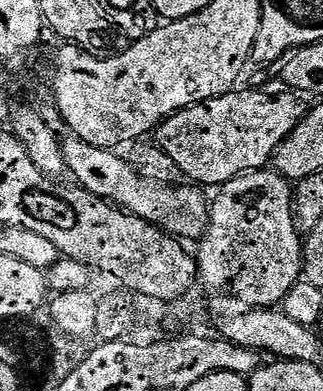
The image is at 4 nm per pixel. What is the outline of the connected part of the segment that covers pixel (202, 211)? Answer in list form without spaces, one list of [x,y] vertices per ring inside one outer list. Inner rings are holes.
[[[72,134],[61,140],[61,146],[68,171],[85,191],[120,206],[164,232],[175,230],[176,238],[180,238],[182,234],[199,234],[199,230],[203,230],[203,222],[211,219],[210,201],[205,201],[205,196],[201,193],[204,191],[200,187],[179,188],[180,186],[166,186],[164,183],[151,181],[125,160],[118,158],[112,150],[91,146]]]

